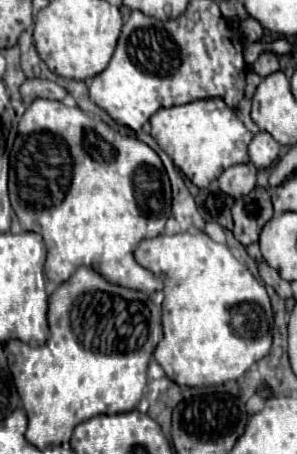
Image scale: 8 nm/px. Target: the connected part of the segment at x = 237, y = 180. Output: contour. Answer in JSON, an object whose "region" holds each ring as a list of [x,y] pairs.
{"region":[[[251,162],[231,166],[229,170],[223,170],[223,174],[219,176],[219,188],[233,198],[249,194],[255,188],[255,184],[257,184],[257,168]]]}

